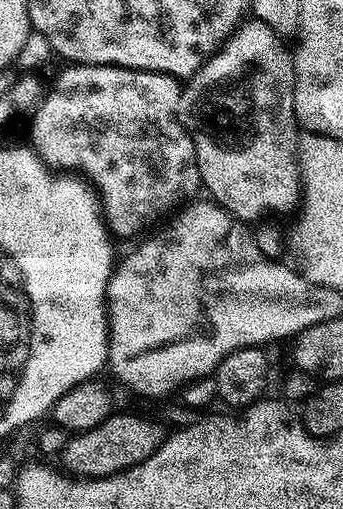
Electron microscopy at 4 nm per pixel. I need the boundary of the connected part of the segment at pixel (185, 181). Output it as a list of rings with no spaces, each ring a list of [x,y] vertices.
[[[69,64],[64,68],[53,82],[54,90],[50,94],[48,91],[32,111],[32,149],[54,171],[84,175],[99,199],[99,210],[110,235],[136,239],[140,230],[148,231],[156,218],[172,215],[196,195],[196,190],[202,189],[195,144],[177,119],[182,83],[159,70],[131,70],[128,66]]]

